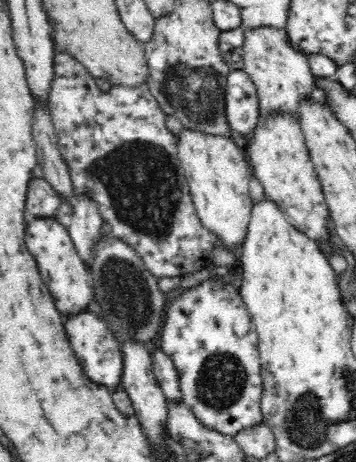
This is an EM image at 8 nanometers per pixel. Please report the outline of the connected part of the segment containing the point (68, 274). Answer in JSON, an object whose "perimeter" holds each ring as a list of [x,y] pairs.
{"perimeter":[[[36,217],[29,224],[26,223],[24,241],[26,248],[34,256],[39,273],[52,293],[60,313],[66,313],[66,317],[70,317],[93,306],[94,291],[90,282],[89,268],[78,255],[69,231],[64,225],[53,217]]]}

